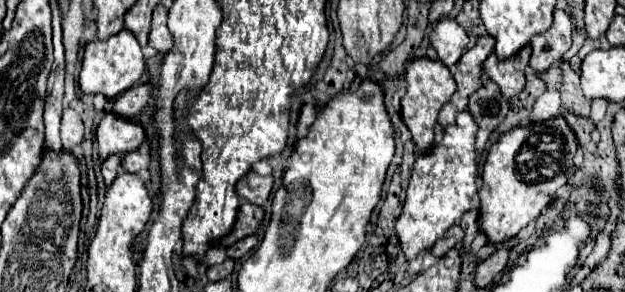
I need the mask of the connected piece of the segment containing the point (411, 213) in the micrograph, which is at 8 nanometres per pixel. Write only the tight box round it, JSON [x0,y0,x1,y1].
[396,111,478,259]

